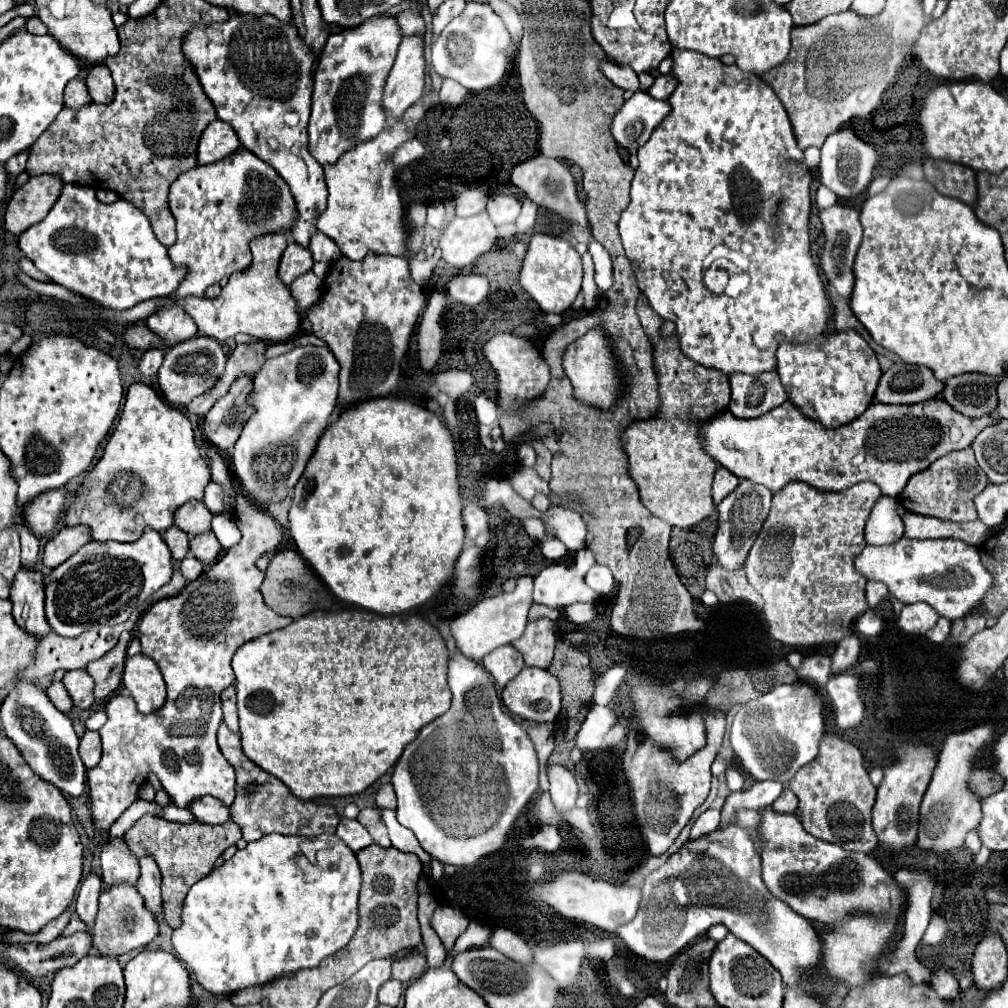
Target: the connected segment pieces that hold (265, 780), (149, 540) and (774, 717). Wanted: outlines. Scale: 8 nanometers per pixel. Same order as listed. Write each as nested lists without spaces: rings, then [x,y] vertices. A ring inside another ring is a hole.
[[[224,722],[218,730],[218,744],[220,744],[220,752],[224,754],[224,758],[236,770],[236,778],[238,778],[236,780],[236,800],[230,808],[232,808],[232,820],[242,828],[246,842],[260,840],[262,836],[272,834],[272,832],[298,834],[298,836],[306,836],[306,838],[336,832],[340,818],[338,818],[334,806],[316,804],[312,800],[298,800],[296,796],[292,796],[292,792],[278,778],[264,772],[248,756],[244,756],[242,744],[240,744],[240,734],[234,734]]]
[[[150,528],[142,534],[140,540],[122,544],[122,542],[88,542],[84,544],[74,556],[70,556],[64,564],[54,568],[50,574],[46,574],[46,620],[50,628],[60,636],[80,636],[90,626],[102,624],[102,626],[114,626],[120,622],[126,622],[128,616],[134,612],[138,604],[144,604],[156,590],[160,590],[164,584],[172,578],[172,554],[166,546],[160,532],[152,532]],[[128,570],[128,578],[124,578],[120,572]]]
[[[794,682],[776,686],[768,694],[746,702],[732,722],[730,744],[742,770],[746,770],[752,778],[788,784],[800,766],[818,756],[818,742],[822,734],[824,716],[818,690],[810,688],[810,684]]]

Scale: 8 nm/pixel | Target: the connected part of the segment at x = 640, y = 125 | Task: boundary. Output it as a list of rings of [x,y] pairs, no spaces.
[[[638,90],[614,114],[610,132],[622,148],[638,150],[650,138],[652,130],[668,116],[668,112],[670,104],[666,100],[656,100]]]

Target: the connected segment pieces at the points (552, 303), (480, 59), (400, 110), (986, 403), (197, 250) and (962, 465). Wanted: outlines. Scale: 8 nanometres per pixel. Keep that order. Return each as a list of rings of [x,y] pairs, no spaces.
[[[534,234],[518,282],[532,296],[532,300],[540,306],[542,312],[564,314],[580,292],[580,284],[582,284],[580,254],[562,238],[554,238],[548,234]]]
[[[468,2],[464,12],[460,16],[456,16],[442,30],[442,34],[436,38],[436,42],[432,44],[430,64],[440,76],[452,78],[468,90],[484,90],[484,88],[490,88],[490,86],[498,84],[504,78],[504,74],[508,72],[508,68],[510,68],[510,44],[512,44],[510,32],[506,30],[502,18],[490,8],[490,4],[486,4],[486,2]]]
[[[420,36],[402,38],[398,56],[384,86],[384,112],[402,116],[424,92],[424,44]]]
[[[962,374],[946,382],[942,392],[944,400],[958,412],[966,416],[984,416],[996,414],[996,386],[998,382],[984,374]]]
[[[240,148],[234,156],[228,156],[220,162],[214,162],[210,166],[196,166],[188,172],[184,172],[170,188],[170,210],[178,224],[178,240],[168,248],[170,260],[174,266],[184,266],[186,276],[180,282],[180,288],[172,292],[172,300],[184,298],[184,296],[204,296],[206,288],[212,284],[218,284],[222,278],[232,276],[234,272],[242,272],[252,264],[250,254],[250,242],[256,236],[272,234],[272,232],[288,232],[294,226],[294,220],[298,216],[294,196],[284,180],[280,180],[280,174],[254,156],[250,150]]]
[[[966,448],[938,458],[924,472],[918,472],[916,476],[912,476],[906,488],[902,490],[902,494],[898,496],[898,502],[906,510],[916,514],[936,516],[940,520],[950,520],[950,522],[970,522],[978,518],[974,508],[974,496],[980,494],[986,486],[988,486],[988,476],[978,466],[974,452]]]

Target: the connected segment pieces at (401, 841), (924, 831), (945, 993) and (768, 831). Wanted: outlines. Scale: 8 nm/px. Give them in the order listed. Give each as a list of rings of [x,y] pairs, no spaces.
[[[380,810],[380,818],[384,822],[384,826],[388,828],[392,846],[398,848],[400,852],[412,852],[416,854],[422,862],[428,862],[430,856],[420,848],[416,836],[412,836],[412,832],[408,828],[404,828],[398,820],[396,820],[396,812],[394,810]]]
[[[976,726],[972,730],[950,734],[942,746],[942,752],[938,756],[938,766],[934,770],[934,776],[930,780],[930,786],[924,794],[922,806],[920,806],[920,830],[916,846],[922,850],[932,850],[936,854],[946,854],[964,844],[964,838],[970,830],[974,830],[982,816],[980,798],[976,798],[970,788],[968,780],[972,774],[972,762],[974,754],[984,748],[994,736],[992,726]]]
[[[936,966],[932,970],[932,988],[936,990],[936,994],[942,998],[942,1000],[954,1000],[958,998],[958,980],[942,966]]]
[[[760,810],[758,838],[762,840],[762,880],[784,904],[806,920],[832,924],[850,912],[876,912],[898,916],[906,904],[896,880],[868,854],[848,852],[836,844],[808,834],[794,814]]]

